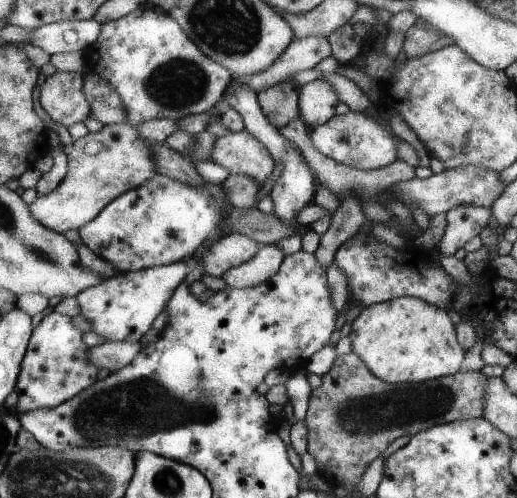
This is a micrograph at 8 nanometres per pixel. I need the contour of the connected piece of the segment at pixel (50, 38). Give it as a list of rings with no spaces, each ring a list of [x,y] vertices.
[[[67,20],[30,29],[29,42],[48,55],[87,50],[102,33],[102,23],[92,20]]]

